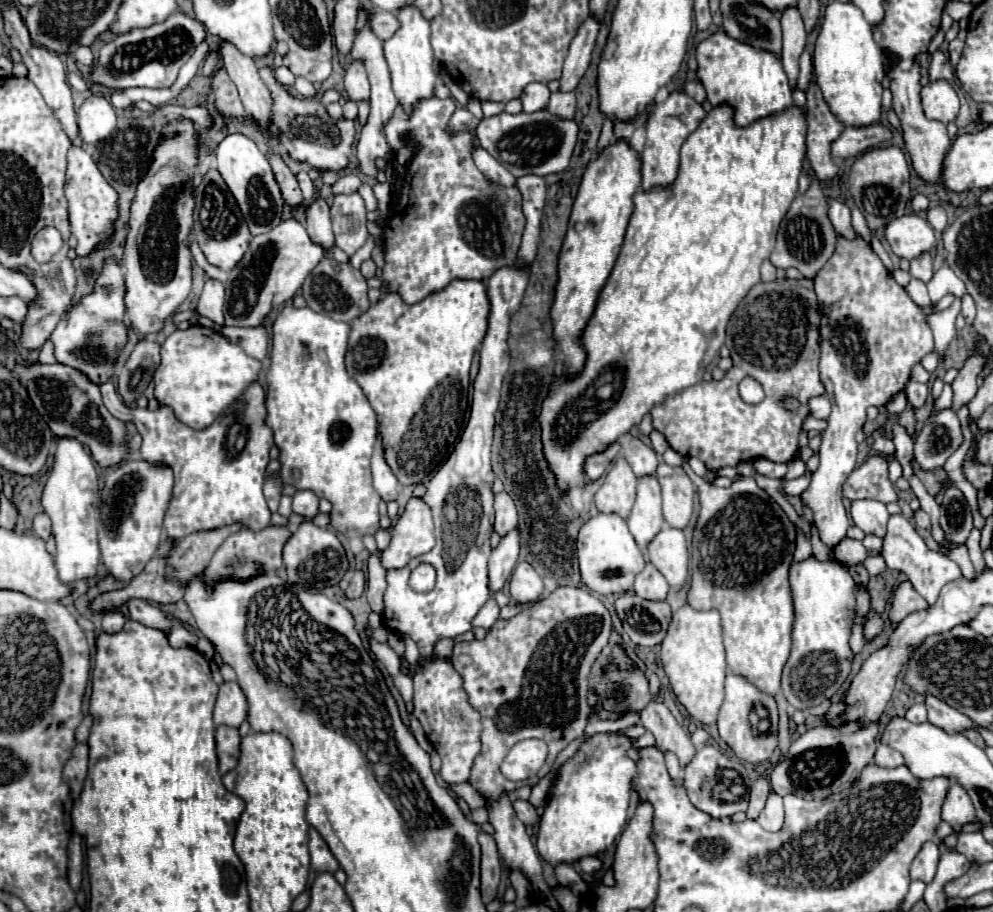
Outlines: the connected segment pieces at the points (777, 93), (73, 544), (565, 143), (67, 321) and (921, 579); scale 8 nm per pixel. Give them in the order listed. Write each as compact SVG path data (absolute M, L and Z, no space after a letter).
M718 30L698 44L696 60L698 78L708 92L708 100L712 102L712 106L718 106L722 102L730 104L736 112L734 122L738 126L752 124L758 118L792 106L792 90L782 68L782 58L778 54L756 50L754 46L736 42L736 38L728 38L722 30Z
M62 436L56 446L50 478L42 494L44 512L52 520L56 538L56 566L62 582L92 578L100 562L100 546L96 534L96 504L98 504L98 474L92 456L76 438Z
M538 110L532 114L502 112L492 118L482 118L482 122L476 128L476 136L482 148L486 148L514 176L524 176L524 174L548 176L564 172L568 168L570 156L578 140L578 124L568 118L554 116L548 110Z
M108 260L102 274L96 278L94 292L84 296L76 306L68 308L64 318L52 332L54 356L58 362L84 372L92 382L102 384L112 380L114 362L126 348L128 322L124 322L124 268Z
M894 514L888 520L888 534L884 536L884 550L882 550L882 558L886 562L886 566L890 570L900 570L908 576L908 580L912 582L912 586L916 588L916 592L928 602L934 604L938 598L938 592L942 590L944 584L956 580L962 576L958 564L954 564L946 554L940 552L932 552L928 550L928 546L924 544L924 540L918 536L918 532L914 530L914 526L910 524L910 520L906 520L902 514Z

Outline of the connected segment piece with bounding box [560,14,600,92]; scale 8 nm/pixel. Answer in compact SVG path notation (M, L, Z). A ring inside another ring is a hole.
M592 14L578 28L578 32L576 32L576 36L570 44L570 52L564 60L564 72L562 72L562 78L560 78L560 90L562 92L574 90L578 80L584 76L584 72L590 64L594 44L596 44L598 28L600 28L600 22Z

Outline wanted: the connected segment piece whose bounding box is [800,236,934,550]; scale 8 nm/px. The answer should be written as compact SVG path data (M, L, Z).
M838 236L832 258L814 276L814 288L822 310L820 378L832 402L832 414L818 450L820 466L800 500L812 510L820 540L828 550L834 550L850 528L842 502L842 484L856 466L856 432L866 422L866 408L884 406L896 392L904 390L912 366L934 350L934 338L920 306L896 284L870 244L860 236L856 240Z

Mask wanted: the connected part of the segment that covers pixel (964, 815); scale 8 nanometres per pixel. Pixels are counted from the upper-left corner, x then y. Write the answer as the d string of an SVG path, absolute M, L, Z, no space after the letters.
M952 784L944 804L942 804L942 820L952 824L956 830L968 822L974 822L974 806L966 794L966 790L960 784Z

